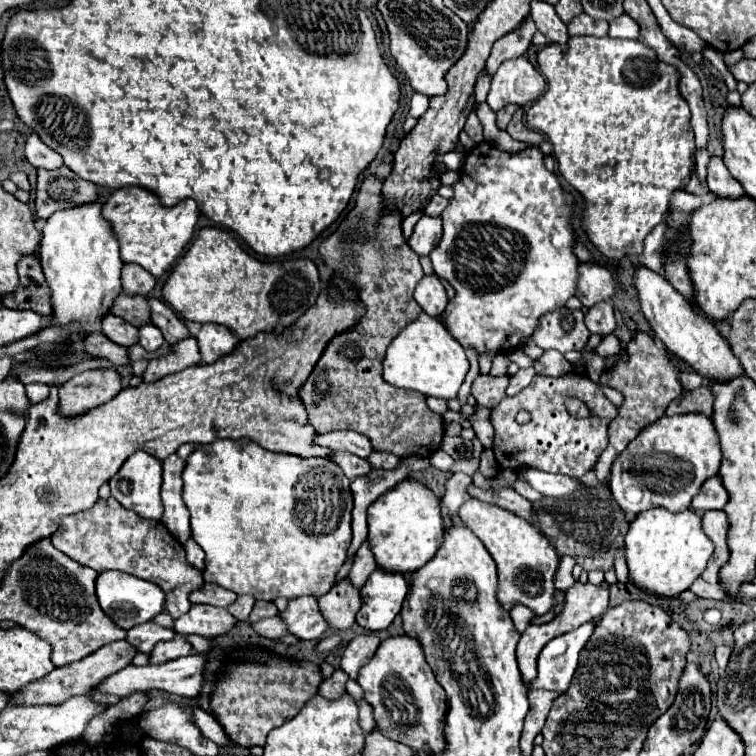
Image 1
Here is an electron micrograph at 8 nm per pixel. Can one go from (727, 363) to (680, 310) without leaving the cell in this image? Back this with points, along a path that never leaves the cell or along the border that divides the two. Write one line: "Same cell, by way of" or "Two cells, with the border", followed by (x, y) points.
Same cell, by way of (717, 358)

